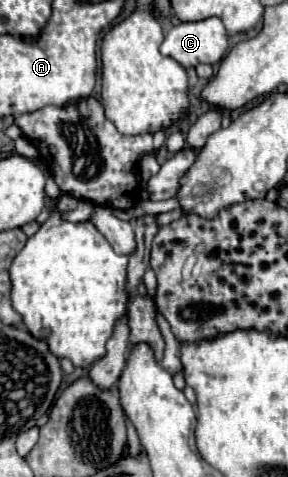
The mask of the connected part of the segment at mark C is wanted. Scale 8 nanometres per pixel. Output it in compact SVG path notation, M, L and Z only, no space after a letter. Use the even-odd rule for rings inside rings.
M203 19L179 23L169 29L161 43L161 53L175 59L181 67L191 69L201 63L219 63L227 51L227 33L221 19Z

